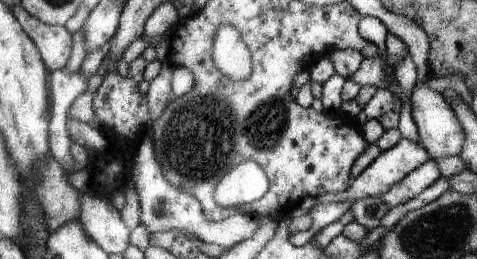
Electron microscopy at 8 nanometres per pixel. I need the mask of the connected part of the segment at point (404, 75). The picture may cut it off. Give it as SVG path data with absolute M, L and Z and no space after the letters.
M405 55L399 63L393 63L395 67L395 81L397 85L403 89L401 95L401 111L399 111L399 133L403 139L409 139L413 143L419 143L419 131L417 131L417 123L413 119L411 113L411 93L417 85L417 69L411 61L409 55Z

